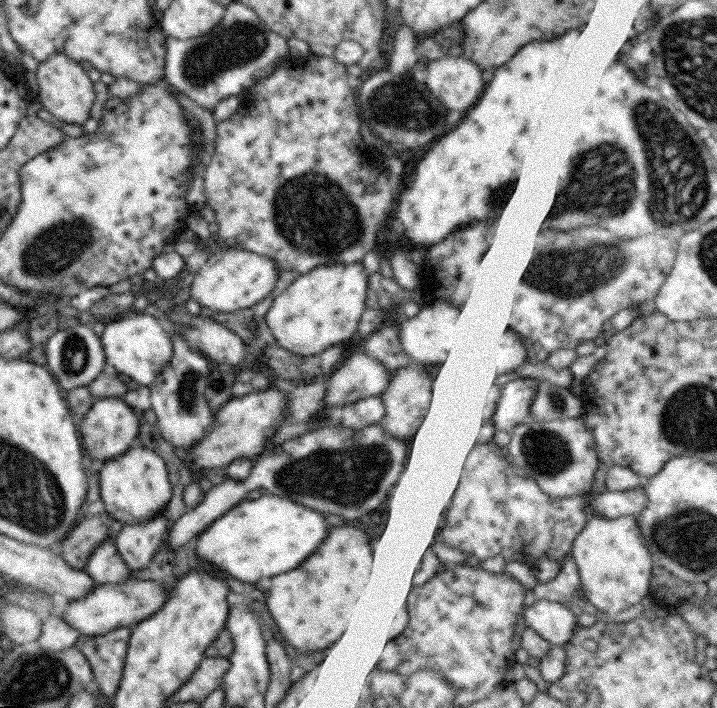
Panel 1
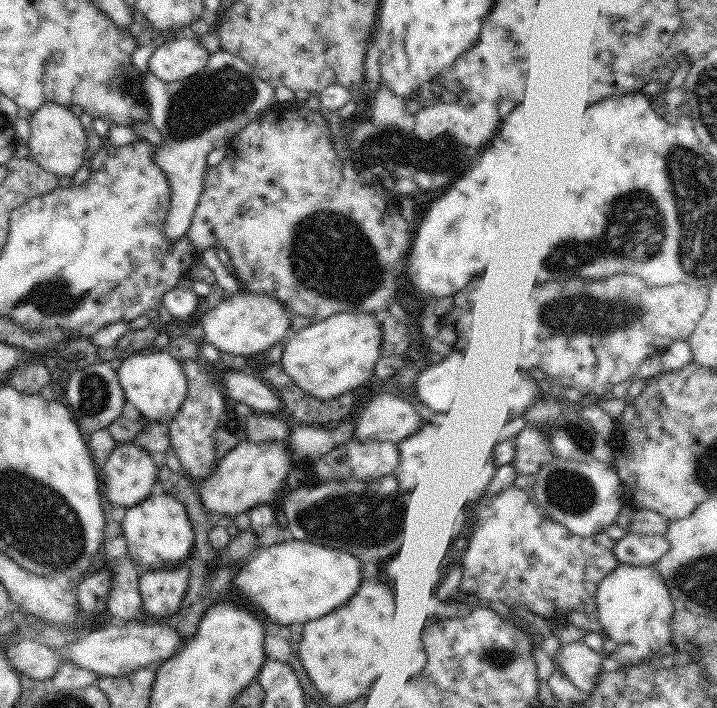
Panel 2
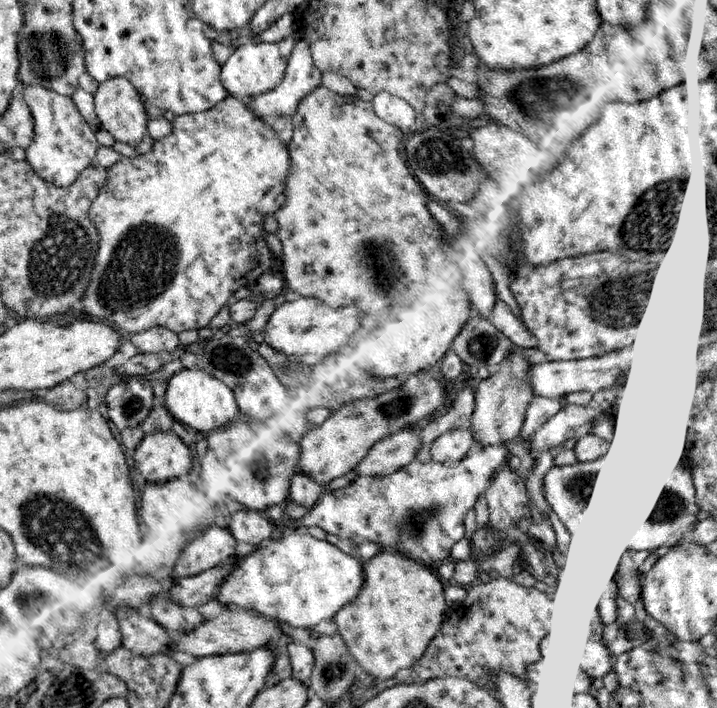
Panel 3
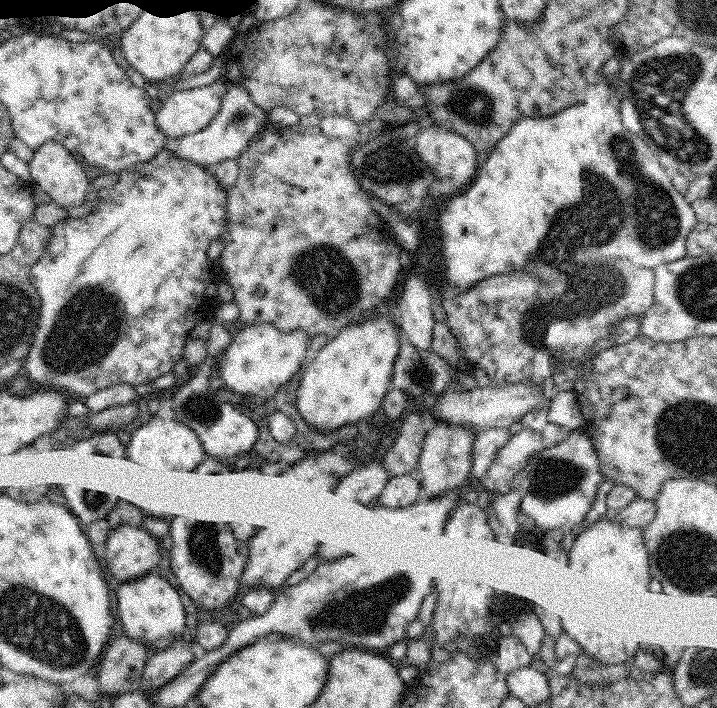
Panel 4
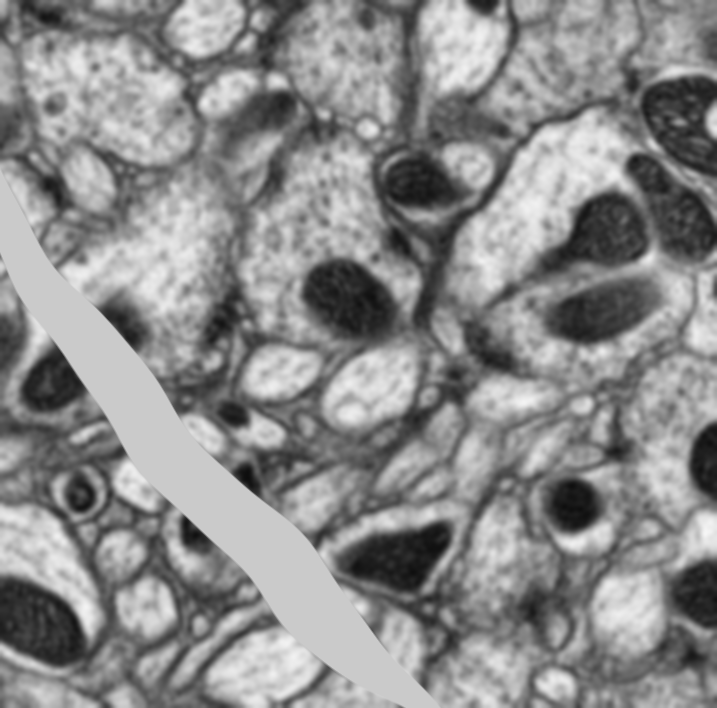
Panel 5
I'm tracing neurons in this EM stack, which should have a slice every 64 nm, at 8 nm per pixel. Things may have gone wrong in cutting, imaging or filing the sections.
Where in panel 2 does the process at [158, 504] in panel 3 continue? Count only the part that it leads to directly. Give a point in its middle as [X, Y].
[159, 534]

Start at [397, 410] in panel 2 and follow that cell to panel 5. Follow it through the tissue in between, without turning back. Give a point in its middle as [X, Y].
[408, 464]

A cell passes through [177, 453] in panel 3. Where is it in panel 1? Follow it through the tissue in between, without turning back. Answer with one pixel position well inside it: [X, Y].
[106, 433]

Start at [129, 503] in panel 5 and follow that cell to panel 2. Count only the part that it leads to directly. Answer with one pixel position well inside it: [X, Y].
[157, 385]

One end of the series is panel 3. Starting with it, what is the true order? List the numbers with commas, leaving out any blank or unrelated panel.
3, 4, 5, 1, 2

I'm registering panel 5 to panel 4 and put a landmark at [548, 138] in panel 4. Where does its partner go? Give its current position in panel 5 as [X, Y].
[568, 138]

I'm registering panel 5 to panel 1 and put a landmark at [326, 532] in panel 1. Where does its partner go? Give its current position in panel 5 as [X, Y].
[381, 617]

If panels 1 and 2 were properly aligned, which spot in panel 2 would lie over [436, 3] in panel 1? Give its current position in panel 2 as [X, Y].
[420, 51]

